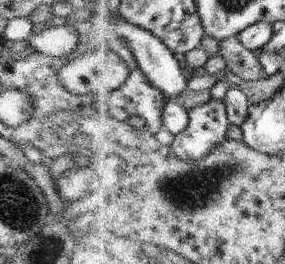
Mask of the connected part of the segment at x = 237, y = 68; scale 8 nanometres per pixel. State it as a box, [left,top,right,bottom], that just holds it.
[217,36,265,81]

